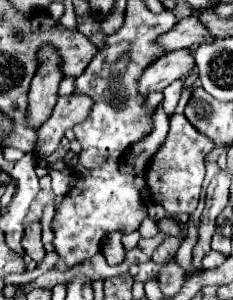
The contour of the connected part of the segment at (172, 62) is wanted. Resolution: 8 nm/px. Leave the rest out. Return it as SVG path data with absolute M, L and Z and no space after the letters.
M190 50L168 52L144 72L144 76L140 78L140 92L150 94L154 90L164 90L174 80L184 80L194 68L194 64L196 62Z

